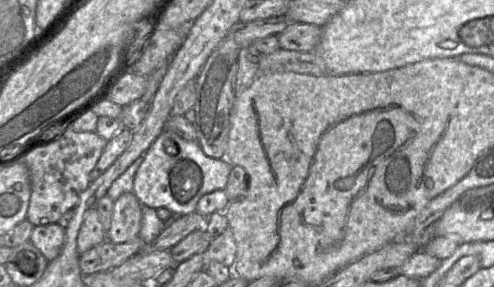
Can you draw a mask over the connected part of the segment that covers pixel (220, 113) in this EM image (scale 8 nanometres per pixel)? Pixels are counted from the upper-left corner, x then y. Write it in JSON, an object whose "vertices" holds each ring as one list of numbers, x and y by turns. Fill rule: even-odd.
{"vertices":[[225,39,213,50,208,57,196,81,196,101,194,126,197,141,204,154,210,158,225,158,230,130,230,112,236,94,234,90,235,75,240,47,231,39]]}

